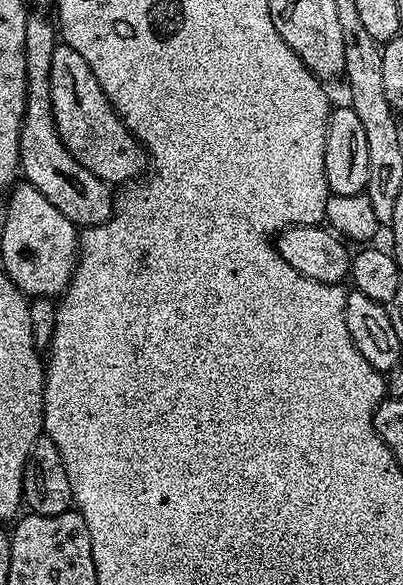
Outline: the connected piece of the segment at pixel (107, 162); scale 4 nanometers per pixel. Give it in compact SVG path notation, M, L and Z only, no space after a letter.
M63 41L57 42L54 61L50 61L50 101L61 141L74 161L90 169L94 177L109 185L127 185L145 170L144 148L126 129L102 85L98 85L98 77L94 77L90 65Z

